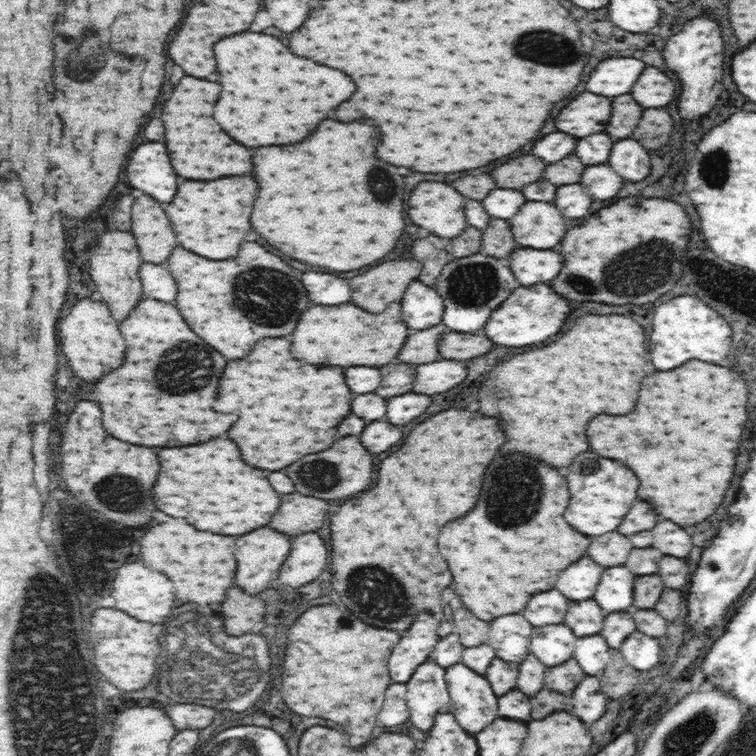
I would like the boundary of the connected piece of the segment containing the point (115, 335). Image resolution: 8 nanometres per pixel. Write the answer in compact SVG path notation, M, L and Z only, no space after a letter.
M84 298L76 302L70 312L58 322L60 348L66 354L68 366L86 382L96 382L100 376L116 370L124 362L126 342L120 336L118 322L110 316L108 310L102 300Z

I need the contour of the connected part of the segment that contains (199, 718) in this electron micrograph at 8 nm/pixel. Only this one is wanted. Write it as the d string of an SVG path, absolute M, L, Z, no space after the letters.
M168 703L163 706L178 731L206 728L218 714L216 708L200 704Z

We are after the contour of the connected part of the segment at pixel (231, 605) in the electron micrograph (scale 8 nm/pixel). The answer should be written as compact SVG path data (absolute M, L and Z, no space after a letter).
M230 588L221 602L219 614L223 618L223 629L228 636L242 636L265 624L266 604L259 595L250 596L238 588Z

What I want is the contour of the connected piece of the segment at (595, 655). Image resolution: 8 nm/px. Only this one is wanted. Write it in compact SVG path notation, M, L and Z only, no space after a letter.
M601 633L577 637L574 658L578 664L590 674L598 676L611 659L611 650Z

